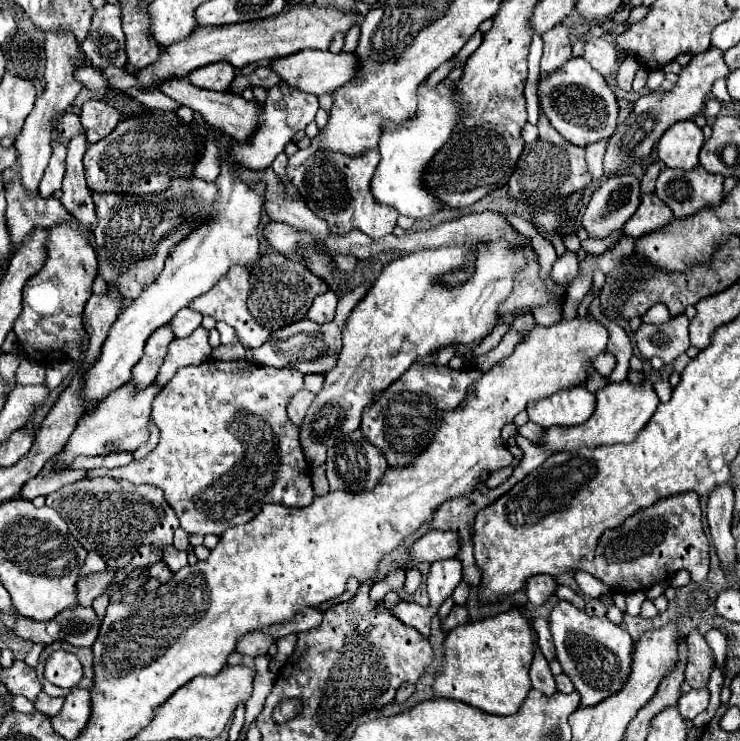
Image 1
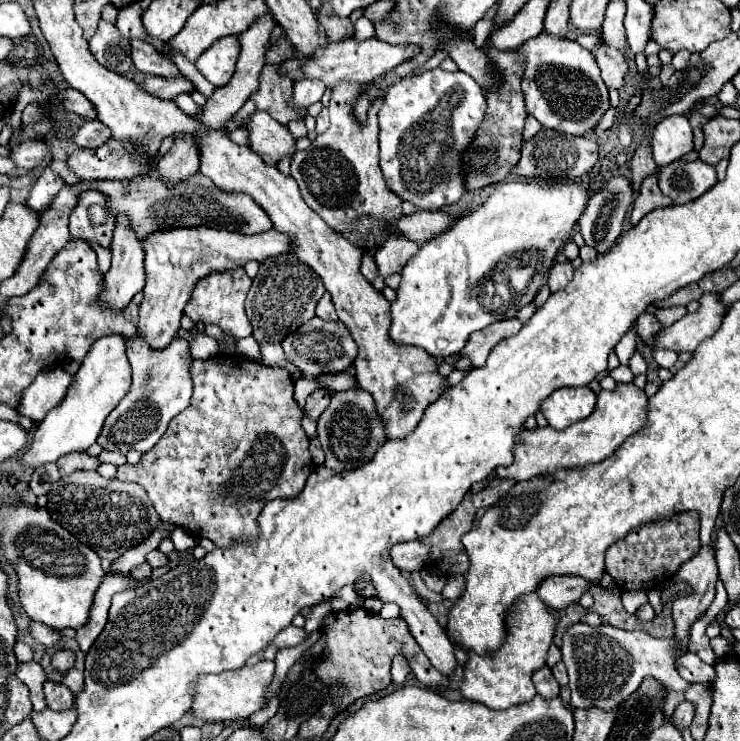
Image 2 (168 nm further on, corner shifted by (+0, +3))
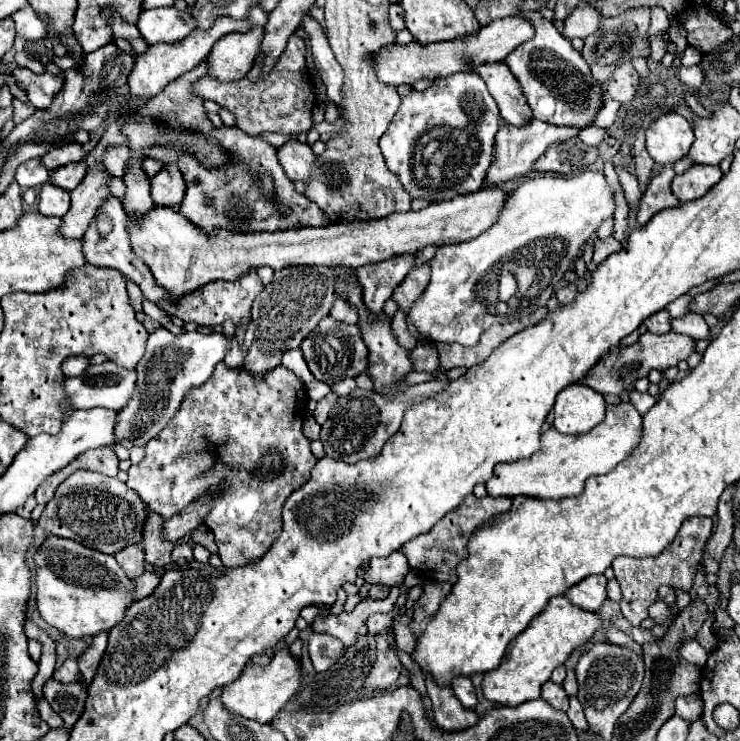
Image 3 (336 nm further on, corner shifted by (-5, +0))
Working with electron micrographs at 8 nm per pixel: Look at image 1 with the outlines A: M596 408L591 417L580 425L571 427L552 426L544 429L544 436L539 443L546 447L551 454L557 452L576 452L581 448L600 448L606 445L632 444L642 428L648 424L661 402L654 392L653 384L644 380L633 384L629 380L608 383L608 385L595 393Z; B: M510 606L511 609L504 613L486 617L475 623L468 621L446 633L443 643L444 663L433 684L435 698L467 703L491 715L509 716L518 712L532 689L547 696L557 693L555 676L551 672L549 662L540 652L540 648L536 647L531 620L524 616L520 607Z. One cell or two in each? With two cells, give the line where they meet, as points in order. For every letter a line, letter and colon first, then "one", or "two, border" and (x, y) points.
A: one
B: two, border (536, 647), (528, 669), (529, 681), (533, 688)

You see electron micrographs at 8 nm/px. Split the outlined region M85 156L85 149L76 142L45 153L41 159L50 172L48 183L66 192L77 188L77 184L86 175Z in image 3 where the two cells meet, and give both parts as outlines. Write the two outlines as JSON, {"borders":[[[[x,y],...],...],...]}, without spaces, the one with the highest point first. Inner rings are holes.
{"borders":[[[[72,142],[61,148],[51,149],[44,156],[41,156],[41,159],[48,171],[51,172],[69,163],[84,161],[85,156],[85,149],[81,147],[80,143]]],[[[84,161],[69,163],[51,171],[48,183],[56,185],[57,188],[65,189],[66,192],[71,192],[72,189],[77,188],[77,184],[81,183],[82,177],[85,175],[86,164]]]]}

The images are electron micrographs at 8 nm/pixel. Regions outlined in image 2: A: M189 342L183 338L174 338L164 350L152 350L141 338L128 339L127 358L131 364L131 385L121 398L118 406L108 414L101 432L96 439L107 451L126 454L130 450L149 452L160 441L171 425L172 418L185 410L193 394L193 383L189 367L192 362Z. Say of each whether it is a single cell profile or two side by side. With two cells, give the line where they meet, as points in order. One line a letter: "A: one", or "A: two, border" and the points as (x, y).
A: one

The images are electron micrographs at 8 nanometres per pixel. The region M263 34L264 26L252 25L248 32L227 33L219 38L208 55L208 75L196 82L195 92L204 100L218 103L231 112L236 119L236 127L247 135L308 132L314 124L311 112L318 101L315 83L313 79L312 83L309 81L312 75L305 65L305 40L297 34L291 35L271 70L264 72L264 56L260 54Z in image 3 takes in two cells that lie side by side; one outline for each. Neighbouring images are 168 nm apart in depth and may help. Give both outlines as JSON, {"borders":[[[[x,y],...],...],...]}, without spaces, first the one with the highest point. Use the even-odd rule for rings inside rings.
{"borders":[[[[252,25],[248,32],[227,33],[208,55],[208,75],[219,81],[238,81],[249,72],[260,54],[264,26]]],[[[294,34],[289,37],[287,46],[271,70],[264,72],[264,56],[259,54],[253,67],[245,77],[238,81],[219,81],[206,75],[195,84],[196,94],[204,100],[218,103],[222,108],[231,112],[236,119],[236,127],[252,136],[262,136],[266,132],[275,134],[298,134],[308,132],[314,121],[311,119],[313,107],[318,103],[315,83],[309,81],[311,73],[305,65],[307,47],[305,40]]]]}

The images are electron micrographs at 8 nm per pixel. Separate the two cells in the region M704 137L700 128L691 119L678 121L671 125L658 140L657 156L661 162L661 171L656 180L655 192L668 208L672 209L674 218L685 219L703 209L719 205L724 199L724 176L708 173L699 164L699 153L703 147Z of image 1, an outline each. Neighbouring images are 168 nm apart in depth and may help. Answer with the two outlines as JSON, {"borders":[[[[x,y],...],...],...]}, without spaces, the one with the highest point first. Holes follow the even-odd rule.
{"borders":[[[[691,119],[678,121],[658,140],[655,159],[665,168],[690,170],[699,164],[703,143],[702,128]]],[[[702,165],[686,169],[672,169],[662,167],[655,184],[655,192],[668,208],[672,209],[674,218],[685,219],[703,209],[719,205],[724,199],[723,182],[724,176],[708,173]]]]}

